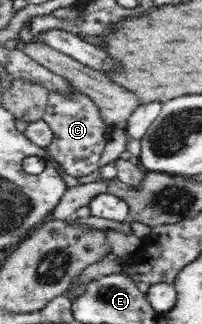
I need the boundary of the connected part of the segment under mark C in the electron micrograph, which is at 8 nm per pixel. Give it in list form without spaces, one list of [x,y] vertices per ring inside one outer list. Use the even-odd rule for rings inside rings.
[[[50,90],[48,106],[43,120],[54,132],[54,141],[46,148],[46,153],[55,162],[60,172],[79,179],[99,171],[100,159],[114,128],[106,125],[98,107],[85,94],[65,98],[63,94]]]

